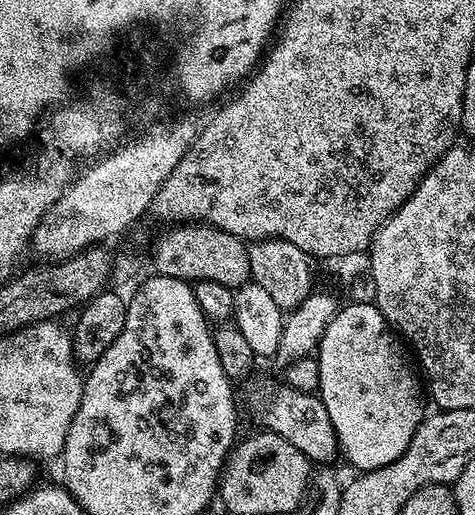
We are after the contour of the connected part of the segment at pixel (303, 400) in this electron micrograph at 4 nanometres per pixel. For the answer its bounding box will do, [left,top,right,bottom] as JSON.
[253,383,339,466]

